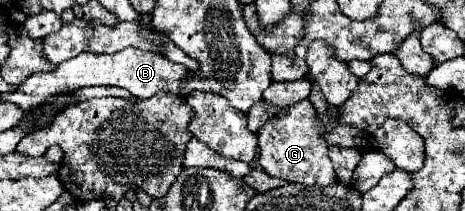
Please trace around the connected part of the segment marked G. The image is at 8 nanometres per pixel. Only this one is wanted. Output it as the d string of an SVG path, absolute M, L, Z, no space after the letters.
M300 100L284 112L284 116L276 116L262 124L256 132L258 136L258 164L268 176L282 178L286 182L300 182L300 184L320 184L330 186L336 182L336 174L332 170L328 158L328 146L324 144L322 126L316 120L316 110L308 100Z

